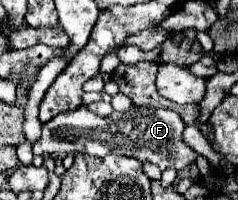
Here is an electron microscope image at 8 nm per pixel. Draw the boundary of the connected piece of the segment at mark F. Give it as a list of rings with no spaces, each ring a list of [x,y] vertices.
[[[80,106],[70,112],[62,112],[54,116],[50,122],[42,126],[42,136],[34,142],[34,154],[54,154],[54,152],[86,152],[94,156],[106,154],[126,154],[136,160],[148,160],[156,164],[160,170],[166,168],[188,168],[188,164],[196,158],[194,150],[182,142],[184,120],[172,110],[160,108],[136,108],[132,112],[112,112],[102,118],[90,112],[86,106]]]

